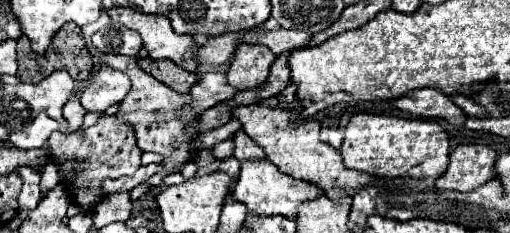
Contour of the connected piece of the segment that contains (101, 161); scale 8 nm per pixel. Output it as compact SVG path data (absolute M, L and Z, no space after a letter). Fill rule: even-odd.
M115 114L99 118L99 122L87 130L77 130L71 134L53 132L49 136L49 150L51 158L59 166L59 176L67 188L69 198L87 210L95 208L107 196L101 190L103 180L105 178L115 180L123 174L135 174L135 170L141 166L141 154L143 154L135 144L133 128ZM123 150L129 154L129 158L115 158L115 154Z

